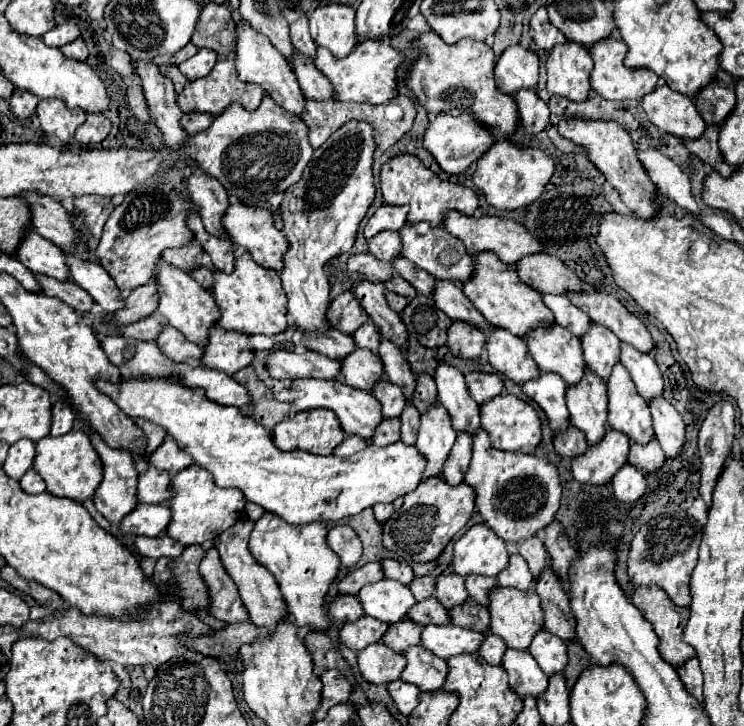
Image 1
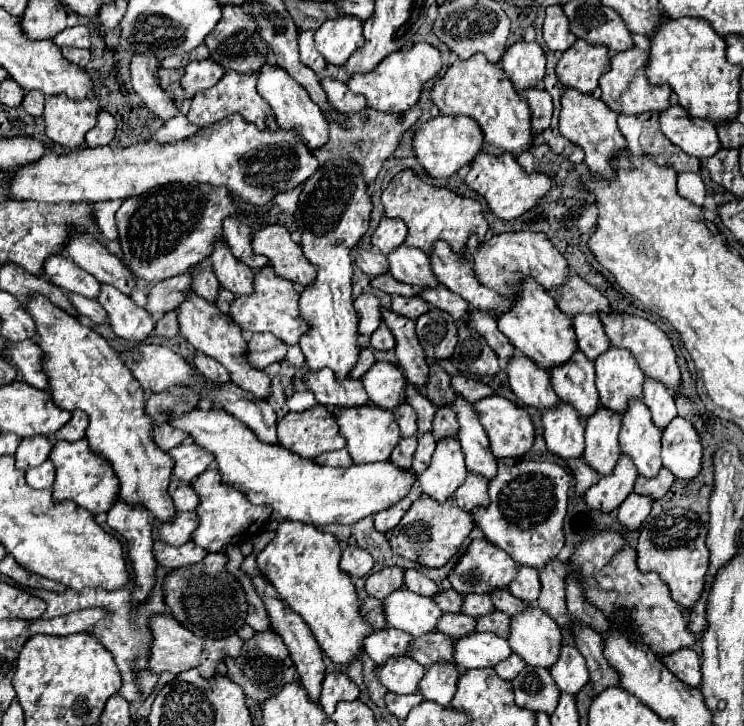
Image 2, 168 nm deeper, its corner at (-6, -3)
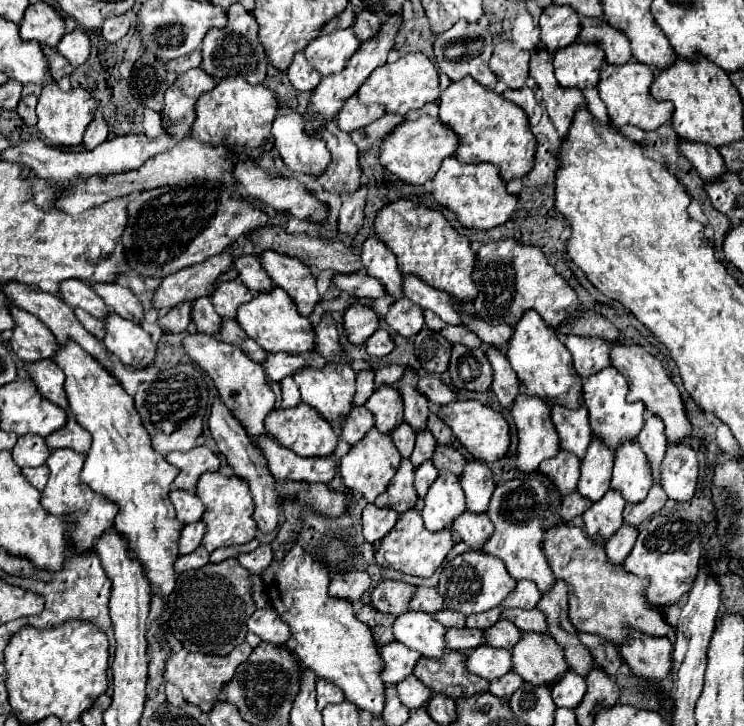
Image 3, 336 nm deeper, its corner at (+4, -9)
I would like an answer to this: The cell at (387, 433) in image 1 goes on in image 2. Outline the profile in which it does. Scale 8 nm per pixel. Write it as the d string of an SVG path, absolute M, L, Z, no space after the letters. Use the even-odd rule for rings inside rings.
M402 437L398 447L394 447L390 461L402 469L412 469L410 463L412 463L414 451L416 451L416 437Z

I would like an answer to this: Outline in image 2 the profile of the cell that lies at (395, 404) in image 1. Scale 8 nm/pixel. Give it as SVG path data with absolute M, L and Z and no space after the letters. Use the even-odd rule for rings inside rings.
M400 403L398 407L394 407L392 413L400 425L400 433L412 437L416 433L416 411L408 403Z

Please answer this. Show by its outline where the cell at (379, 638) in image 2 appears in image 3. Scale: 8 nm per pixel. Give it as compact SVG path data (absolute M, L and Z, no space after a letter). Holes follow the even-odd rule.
M392 641L390 645L384 645L380 649L380 655L386 663L386 669L382 671L384 683L400 683L406 677L410 677L412 671L414 671L414 665L422 657L420 653L408 649L406 645L402 645L398 641Z

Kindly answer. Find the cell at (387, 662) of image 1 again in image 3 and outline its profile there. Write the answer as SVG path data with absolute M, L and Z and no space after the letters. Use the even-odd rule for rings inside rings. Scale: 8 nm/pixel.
M414 675L408 677L408 679L404 679L404 681L398 683L396 687L398 687L398 695L400 695L402 703L404 703L408 709L426 707L428 701L430 701L432 695L434 695L434 693L432 693L424 683L420 683Z

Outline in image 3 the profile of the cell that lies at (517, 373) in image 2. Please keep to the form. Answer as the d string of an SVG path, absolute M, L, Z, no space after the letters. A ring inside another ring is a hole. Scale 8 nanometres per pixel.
M518 395L516 403L512 407L512 417L514 417L516 431L518 431L516 469L522 471L522 473L536 473L542 461L556 457L556 453L560 451L560 441L558 441L558 433L556 433L556 429L552 425L552 419L550 419L550 409L538 397Z

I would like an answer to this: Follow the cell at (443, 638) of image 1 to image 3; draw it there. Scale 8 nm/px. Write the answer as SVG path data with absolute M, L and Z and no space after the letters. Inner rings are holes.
M482 645L478 649L474 649L468 659L466 659L466 667L492 681L496 677L502 677L504 673L512 671L512 653L508 649L496 649L496 647L490 647L490 645Z

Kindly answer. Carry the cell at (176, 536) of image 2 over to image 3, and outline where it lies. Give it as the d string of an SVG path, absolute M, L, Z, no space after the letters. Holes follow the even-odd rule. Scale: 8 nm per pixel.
M202 521L184 525L182 535L180 535L180 555L188 555L188 553L196 551L202 543L204 533L206 533L206 525Z

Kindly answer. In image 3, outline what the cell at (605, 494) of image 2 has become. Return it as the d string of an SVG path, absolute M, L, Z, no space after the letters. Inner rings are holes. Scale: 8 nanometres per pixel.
M612 489L604 495L602 501L596 501L582 515L584 531L588 533L588 537L598 543L606 543L620 529L620 523L624 523L622 519L624 505L626 503L620 497L620 493L614 493Z

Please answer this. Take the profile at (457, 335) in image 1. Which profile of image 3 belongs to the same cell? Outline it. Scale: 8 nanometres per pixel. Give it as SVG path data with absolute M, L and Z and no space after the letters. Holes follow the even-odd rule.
M424 311L424 319L428 329L440 333L454 345L448 367L452 385L456 389L468 389L468 391L490 391L492 367L486 357L486 351L480 347L482 341L470 329L462 325L448 325L432 311Z

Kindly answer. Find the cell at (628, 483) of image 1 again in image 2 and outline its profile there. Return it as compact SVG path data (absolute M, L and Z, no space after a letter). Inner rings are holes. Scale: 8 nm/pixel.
M632 491L622 501L622 507L618 507L618 519L628 531L634 531L648 517L650 507L652 507L652 499L646 499L646 495L634 495Z

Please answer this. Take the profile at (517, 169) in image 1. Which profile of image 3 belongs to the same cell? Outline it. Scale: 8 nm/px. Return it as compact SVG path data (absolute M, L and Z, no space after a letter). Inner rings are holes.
M446 157L436 177L432 179L432 197L446 209L450 209L462 227L466 229L494 229L506 223L516 209L516 197L506 191L498 169L490 163L464 165L456 157Z

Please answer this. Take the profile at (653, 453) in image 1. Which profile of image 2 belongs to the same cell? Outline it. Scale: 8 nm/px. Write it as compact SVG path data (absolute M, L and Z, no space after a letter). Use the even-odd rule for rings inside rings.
M662 467L662 471L654 479L642 479L642 475L638 475L634 491L642 493L642 495L648 495L652 499L660 499L668 493L672 481L674 481L674 475L670 473L670 469Z

